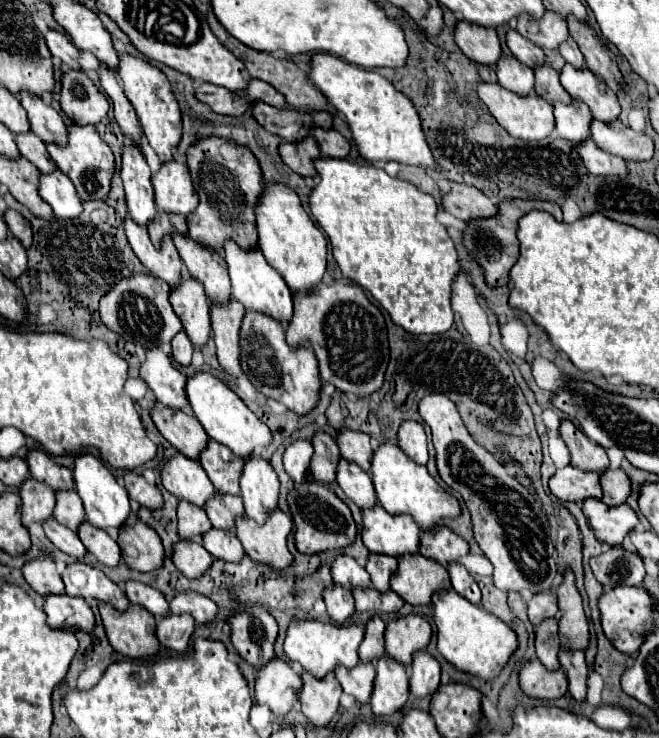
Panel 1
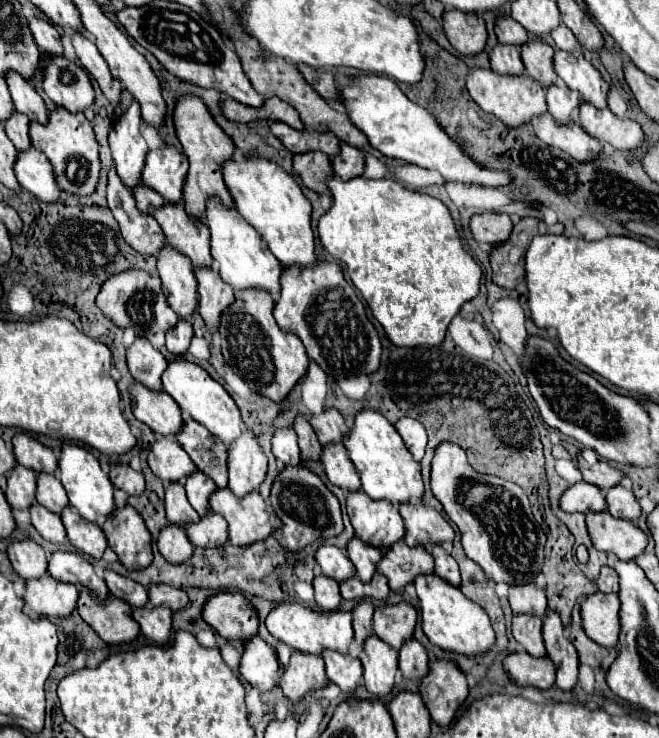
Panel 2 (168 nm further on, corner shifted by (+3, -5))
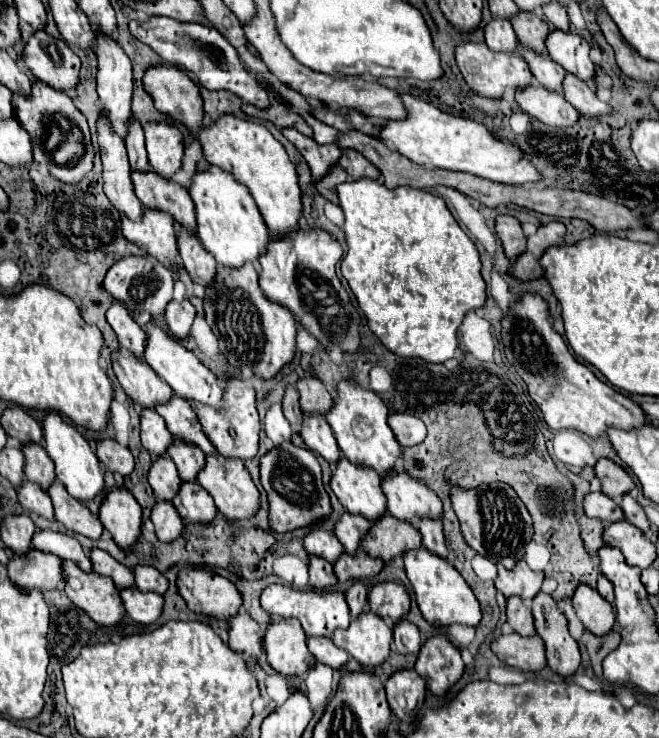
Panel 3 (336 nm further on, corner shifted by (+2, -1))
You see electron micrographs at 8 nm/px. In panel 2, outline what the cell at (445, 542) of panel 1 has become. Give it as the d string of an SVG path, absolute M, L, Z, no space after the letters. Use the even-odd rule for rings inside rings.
M405 502L405 506L399 506L401 518L405 522L405 542L409 546L425 546L431 550L431 546L441 544L445 540L453 542L453 528L451 524L431 506L425 506L421 502Z

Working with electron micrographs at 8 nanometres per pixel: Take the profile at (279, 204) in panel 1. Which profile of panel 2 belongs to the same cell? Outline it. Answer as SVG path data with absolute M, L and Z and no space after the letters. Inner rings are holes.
M237 156L223 162L223 180L241 216L255 226L255 230L269 244L269 250L283 266L309 266L315 258L315 238L311 230L311 204L295 182L293 174L281 170L265 156Z

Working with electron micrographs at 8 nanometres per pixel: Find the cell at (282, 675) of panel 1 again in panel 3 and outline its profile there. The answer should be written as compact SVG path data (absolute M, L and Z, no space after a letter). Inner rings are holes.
M246 612L236 614L232 620L228 620L230 624L230 648L238 654L242 654L244 658L254 658L258 660L264 654L264 646L262 646L262 630L258 626L258 622L254 622Z

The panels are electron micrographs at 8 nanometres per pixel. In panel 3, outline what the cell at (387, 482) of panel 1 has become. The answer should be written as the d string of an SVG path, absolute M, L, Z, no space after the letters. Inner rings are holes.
M340 382L338 398L334 400L332 410L326 414L326 422L332 426L340 450L352 464L358 462L358 466L368 466L380 476L388 476L396 470L396 462L402 454L402 446L386 422L388 414L388 406L376 392L364 390L358 384Z

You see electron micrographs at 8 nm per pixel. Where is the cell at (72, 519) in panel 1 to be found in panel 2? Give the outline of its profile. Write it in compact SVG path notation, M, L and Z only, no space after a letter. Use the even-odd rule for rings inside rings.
M45 472L37 474L37 494L35 494L35 498L41 506L45 506L47 510L51 510L55 514L61 514L61 510L69 504L67 494L65 494L61 482L57 480L57 476L45 474Z

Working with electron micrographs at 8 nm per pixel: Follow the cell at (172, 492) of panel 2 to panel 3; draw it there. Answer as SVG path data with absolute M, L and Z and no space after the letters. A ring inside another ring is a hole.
M168 456L154 458L154 464L148 472L148 482L150 482L156 498L160 498L164 502L172 502L172 498L180 492L180 486L182 486L176 466Z

